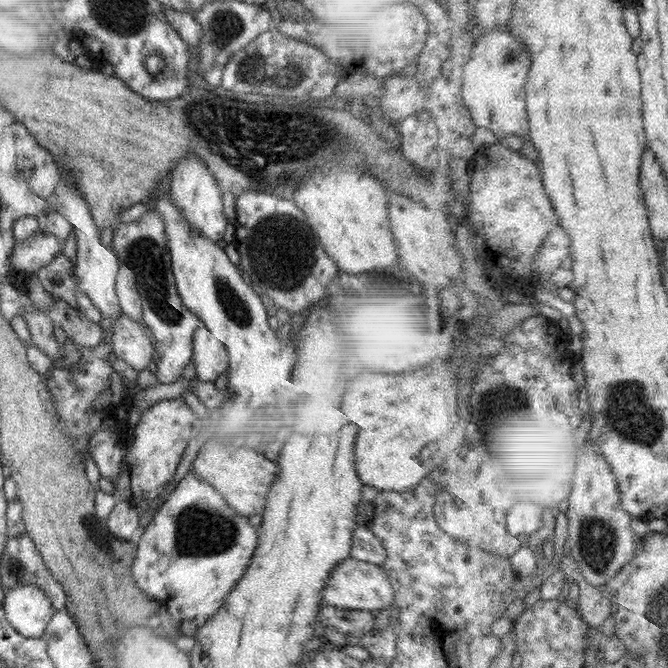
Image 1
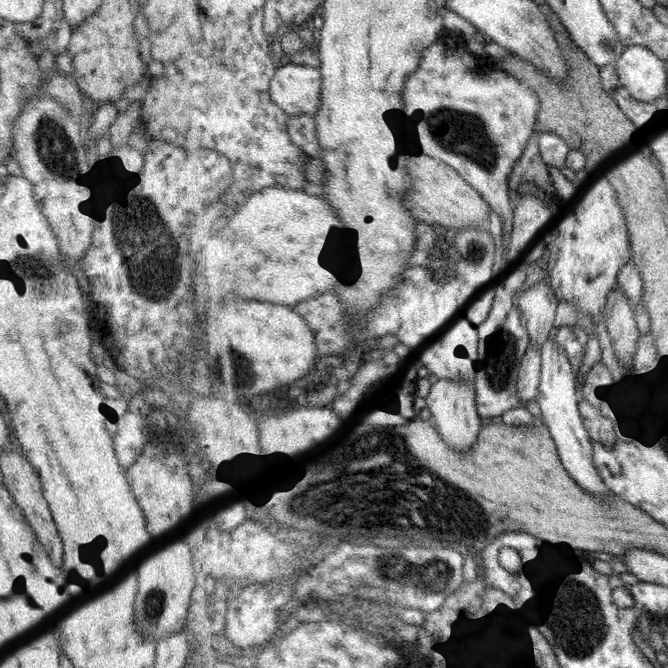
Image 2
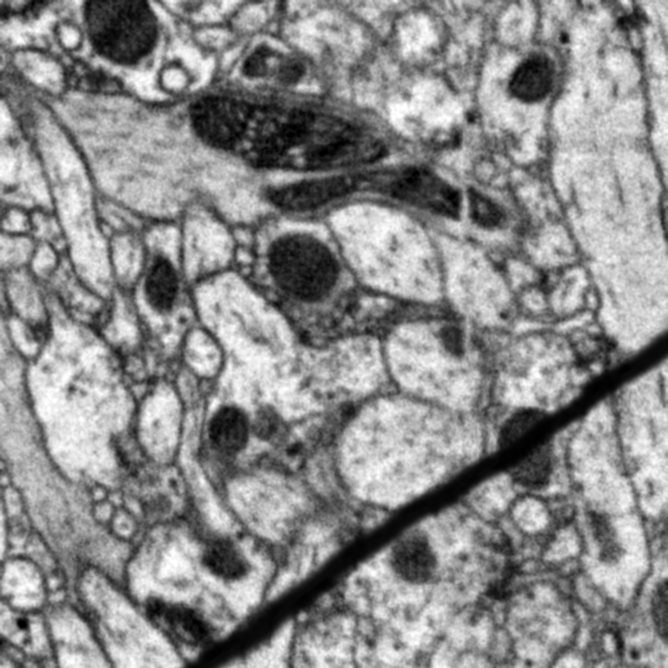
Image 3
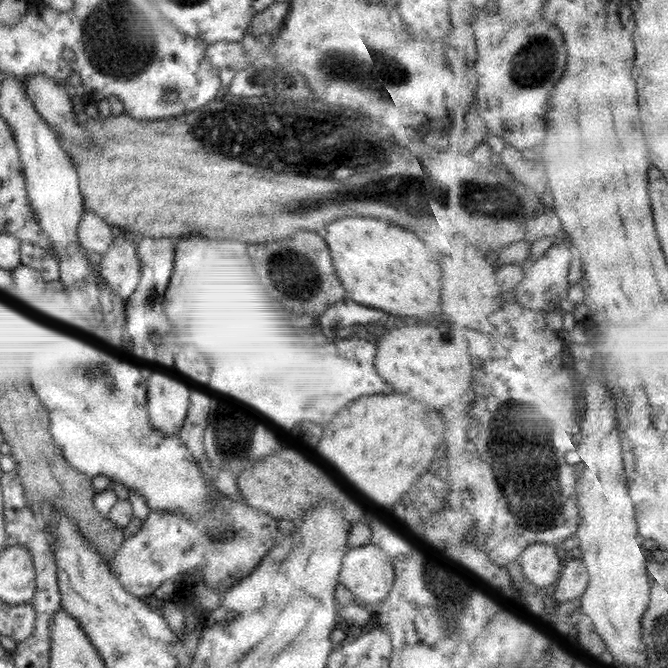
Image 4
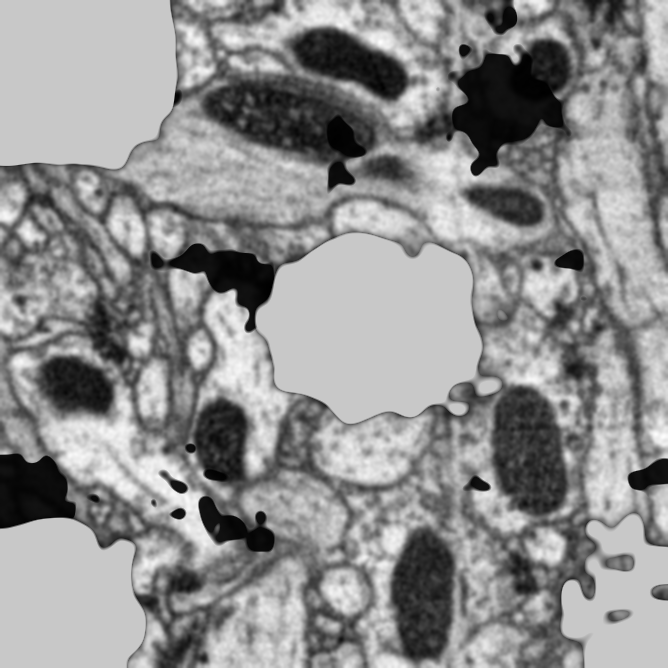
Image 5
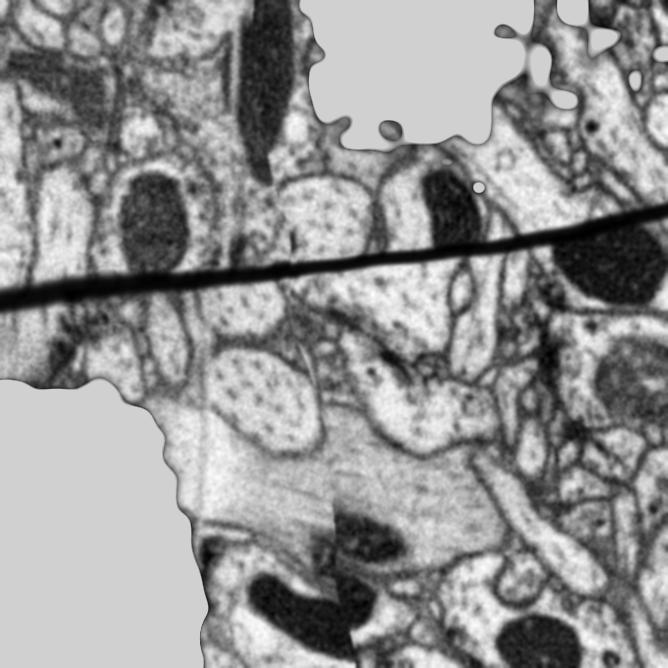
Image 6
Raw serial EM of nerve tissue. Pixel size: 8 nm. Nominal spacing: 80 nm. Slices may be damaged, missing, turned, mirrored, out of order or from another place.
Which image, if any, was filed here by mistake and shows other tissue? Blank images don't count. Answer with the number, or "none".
none

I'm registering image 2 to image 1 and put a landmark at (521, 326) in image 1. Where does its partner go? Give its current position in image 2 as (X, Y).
(145, 358)

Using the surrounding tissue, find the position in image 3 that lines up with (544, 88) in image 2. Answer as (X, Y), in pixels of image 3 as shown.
(120, 582)

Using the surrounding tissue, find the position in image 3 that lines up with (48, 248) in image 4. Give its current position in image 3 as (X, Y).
(57, 214)

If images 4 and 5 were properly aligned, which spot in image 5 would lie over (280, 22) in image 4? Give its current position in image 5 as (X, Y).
(273, 4)

